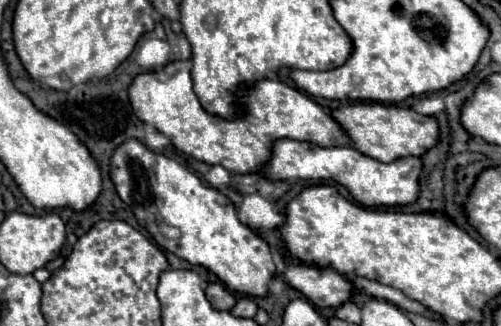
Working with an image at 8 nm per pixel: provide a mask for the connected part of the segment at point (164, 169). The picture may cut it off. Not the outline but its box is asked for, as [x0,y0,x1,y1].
[110,140,278,296]

